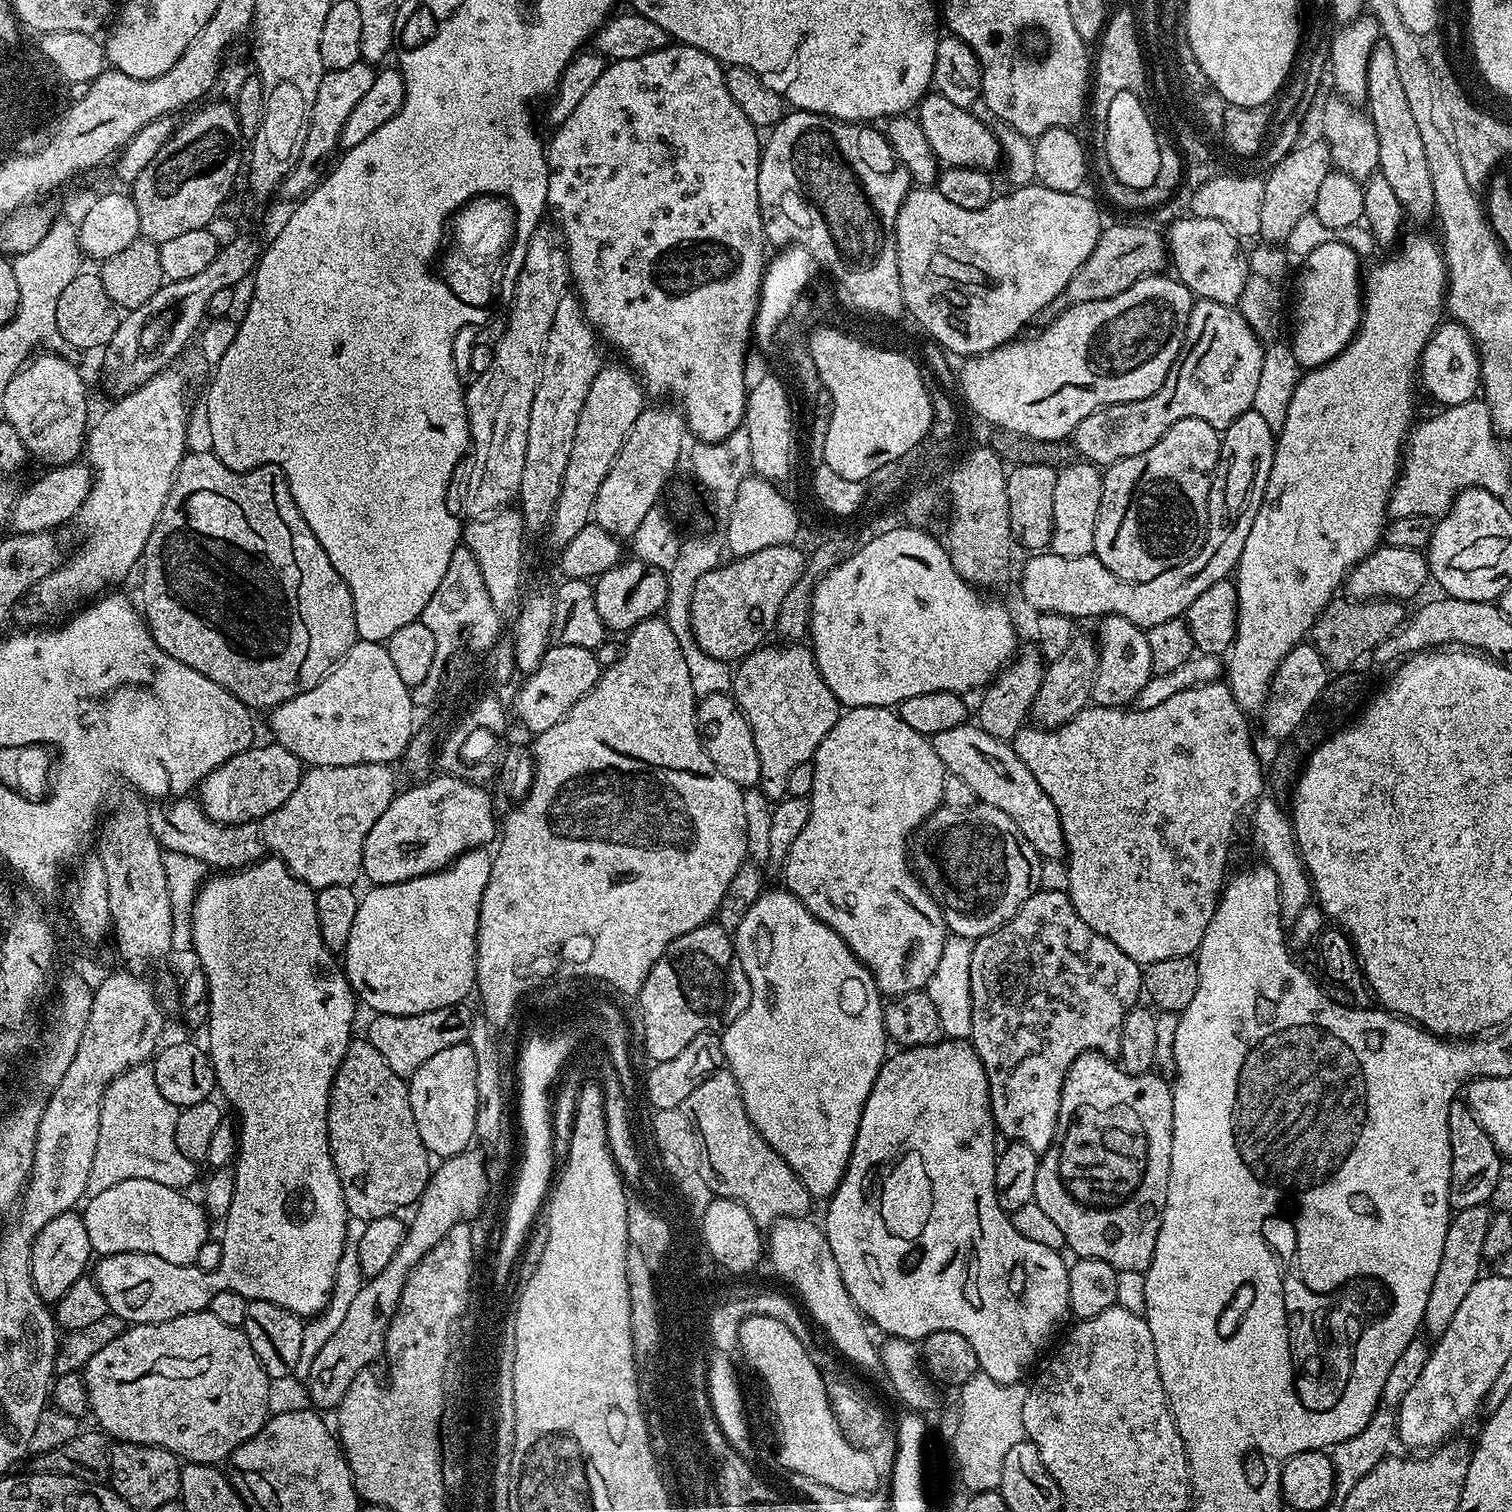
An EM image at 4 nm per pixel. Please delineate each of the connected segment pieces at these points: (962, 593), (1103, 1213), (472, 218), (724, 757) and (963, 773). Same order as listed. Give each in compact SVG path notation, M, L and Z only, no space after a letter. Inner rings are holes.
M901 526L888 533L877 531L873 540L868 540L856 553L845 555L840 563L835 564L829 572L815 581L810 592L810 647L816 657L820 676L830 686L834 698L845 709L874 706L875 708L892 708L906 698L917 694L934 694L935 692L958 692L969 694L977 688L983 690L996 679L1000 669L1016 655L1016 628L1012 625L1012 616L996 600L987 600L975 587L963 580L948 557L948 549L937 537L931 536L921 528Z
M1084 1052L1078 1058L1074 1058L1074 1062L1070 1066L1070 1070L1064 1079L1062 1086L1062 1094L1060 1095L1060 1109L1058 1110L1058 1118L1056 1119L1056 1133L1052 1139L1052 1145L1043 1152L1040 1156L1040 1165L1038 1166L1038 1178L1034 1178L1034 1194L1036 1199L1034 1201L1035 1207L1040 1207L1040 1212L1053 1224L1054 1227L1060 1231L1062 1239L1068 1243L1068 1248L1073 1253L1071 1254L1076 1258L1087 1258L1089 1260L1101 1260L1106 1262L1111 1268L1116 1269L1117 1272L1125 1272L1126 1270L1138 1270L1139 1272L1147 1272L1150 1262L1154 1258L1154 1246L1158 1242L1158 1230L1162 1226L1162 1214L1166 1206L1166 1186L1170 1178L1170 1158L1172 1157L1172 1127L1174 1126L1174 1102L1172 1101L1172 1084L1169 1083L1165 1077L1152 1072L1143 1072L1135 1076L1129 1072L1124 1071L1115 1059L1104 1056L1100 1052Z
M477 196L475 200L469 200L451 221L450 240L451 236L446 275L449 290L461 298L467 297L467 292L473 292L476 296L484 296L485 305L494 303L504 284L508 251L517 243L516 212L512 204L502 196Z
M725 691L699 697L696 725L710 762L714 762L714 766L718 766L718 770L722 770L722 774L726 774L726 778L730 778L730 782L734 782L738 787L745 790L755 789L760 783L758 749L754 747L754 734L750 730L750 722L746 722L742 710L731 695Z
M965 722L954 726L954 730L942 730L942 734L931 737L934 754L942 758L947 775L962 778L974 790L977 801L994 806L994 810L1002 810L1006 818L1018 826L1022 838L1034 846L1041 861L1063 861L1066 856L1066 842L1062 834L1062 822L1058 818L1058 810L1054 810L1054 802L1042 786L1038 786L1038 778L1030 774L1026 762L1018 758L1011 743L986 734L975 723Z

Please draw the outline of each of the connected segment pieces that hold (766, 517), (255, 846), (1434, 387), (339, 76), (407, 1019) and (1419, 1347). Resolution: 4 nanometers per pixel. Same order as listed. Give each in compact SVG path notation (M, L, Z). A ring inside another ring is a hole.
M751 474L738 486L737 498L727 515L728 536L726 548L733 557L739 558L754 554L754 550L766 550L766 546L792 544L800 520L796 517L796 508L779 492L781 490L771 480Z
M180 798L172 803L176 804L170 805L169 808L152 806L148 809L152 833L165 853L180 852L182 855L201 860L212 870L246 868L265 855L266 849L264 839L260 836L259 823L225 826L211 820L197 799Z
M1449 319L1432 333L1420 355L1418 380L1440 406L1458 406L1477 395L1480 384L1480 354L1476 351L1472 335L1459 322Z
M361 62L354 66L346 66L346 70L325 71L322 82L318 82L318 98L314 98L314 110L310 114L310 130L306 134L306 146L300 156L299 162L290 170L290 174L285 178L282 185L282 192L295 198L303 198L320 183L322 171L320 172L320 163L331 154L337 151L340 142L340 131L350 118L350 110L358 106L362 94L374 86L374 78L377 69L371 63Z
M455 1004L442 1010L430 1010L426 1014L376 1014L371 1018L366 1039L372 1043L374 1050L378 1050L378 1054L382 1054L382 1058L386 1058L386 1062L390 1062L390 1070L394 1070L394 1074L411 1078L414 1070L418 1070L418 1066L422 1066L422 1062L428 1061L432 1055L467 1041L474 1013L464 1004Z
M1423 1339L1412 1340L1410 1346L1406 1346L1406 1350L1402 1350L1402 1358L1398 1358L1398 1362L1394 1362L1394 1370L1390 1370L1390 1378L1386 1378L1382 1397L1383 1406L1376 1409L1366 1430L1354 1434L1354 1438L1346 1438L1346 1442L1338 1442L1330 1449L1336 1475L1335 1495L1337 1497L1343 1498L1346 1494L1350 1494L1350 1490L1354 1490L1354 1486L1358 1486L1358 1482L1363 1476L1368 1474L1378 1462L1384 1460L1391 1449L1388 1447L1391 1446L1392 1440L1394 1444L1397 1439L1397 1413L1393 1410L1399 1409L1402 1398L1406 1398L1406 1394L1410 1394L1410 1386L1414 1386L1414 1382L1418 1382L1418 1378L1422 1374L1422 1366L1426 1366L1430 1344L1427 1339L1424 1339L1425 1341ZM1387 1407L1392 1408L1392 1412Z

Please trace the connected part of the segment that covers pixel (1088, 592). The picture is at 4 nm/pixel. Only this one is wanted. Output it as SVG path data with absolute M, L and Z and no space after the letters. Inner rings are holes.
M1255 411L1242 414L1229 428L1223 429L1220 438L1220 453L1216 469L1212 475L1212 489L1208 495L1208 529L1206 538L1202 542L1200 552L1194 554L1186 562L1158 574L1158 578L1150 578L1146 582L1130 582L1118 578L1097 556L1083 556L1082 558L1062 558L1051 550L1041 551L1039 554L1029 555L1024 564L1024 600L1030 607L1036 608L1037 613L1053 612L1069 618L1076 616L1117 616L1134 622L1134 626L1145 630L1159 626L1161 622L1181 619L1187 613L1190 602L1198 598L1214 582L1229 579L1240 564L1242 550L1246 547L1246 538L1250 535L1250 526L1254 526L1254 518L1258 518L1258 510L1266 494L1266 482L1270 478L1270 470L1276 453L1274 429L1266 424L1262 416Z

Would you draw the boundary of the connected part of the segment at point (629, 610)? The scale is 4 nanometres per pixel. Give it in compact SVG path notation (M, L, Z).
M635 558L625 559L623 562L614 565L602 575L597 576L594 581L594 606L598 606L598 618L602 618L605 629L609 633L621 632L627 634L634 626L652 616L663 613L668 598L668 573L658 566L650 566L646 562Z

